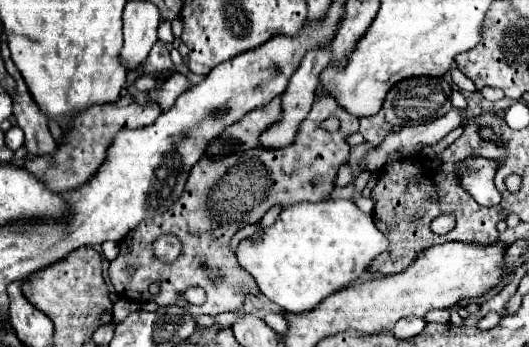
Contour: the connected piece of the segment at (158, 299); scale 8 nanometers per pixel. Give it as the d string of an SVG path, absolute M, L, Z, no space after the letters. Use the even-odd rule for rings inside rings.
M321 95L315 99L309 117L301 123L293 145L277 151L249 149L249 153L237 153L237 157L225 157L221 161L201 159L191 169L185 191L181 193L177 203L173 203L171 209L163 215L141 221L141 225L137 225L125 239L119 241L119 257L109 265L109 279L115 291L131 301L153 299L159 307L179 305L191 315L205 313L215 317L223 311L241 311L245 293L259 295L259 289L253 277L249 277L249 273L239 267L237 257L229 247L233 235L241 227L257 223L273 205L289 207L301 201L315 203L327 199L333 191L333 179L337 175L337 169L349 159L351 147L347 143L347 137L353 135L357 129L357 117L345 113L333 97ZM329 117L337 117L341 123L339 129L333 133L325 131L321 125ZM165 233L177 235L183 245L181 255L173 263L163 263L153 255L153 243ZM199 263L207 263L209 269L201 271ZM127 267L133 267L135 279L141 279L141 283L145 283L141 287L141 291L145 291L145 297L139 295L139 283L131 283ZM209 271L221 271L221 281L209 281ZM155 281L161 283L161 291L153 297L149 293L149 285ZM189 287L203 287L207 293L207 301L199 307L189 305L181 297L181 293Z

